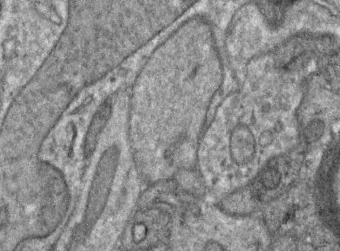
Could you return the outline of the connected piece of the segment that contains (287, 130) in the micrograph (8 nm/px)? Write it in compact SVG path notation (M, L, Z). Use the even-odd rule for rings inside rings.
M273 53L261 54L249 62L244 83L237 92L223 100L199 141L196 169L212 201L219 205L227 195L249 186L271 159L288 153L299 144L297 110L303 101L306 80L313 73L320 72L315 69L283 69L277 65Z

